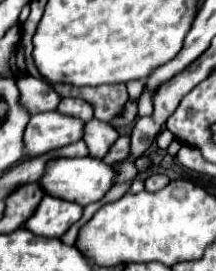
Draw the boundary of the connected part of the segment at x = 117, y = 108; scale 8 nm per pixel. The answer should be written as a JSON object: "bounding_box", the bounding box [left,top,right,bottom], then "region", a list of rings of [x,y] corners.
{"bounding_box":[53,83,127,121],"region":[[[123,83],[119,85],[105,85],[105,87],[73,87],[73,85],[53,85],[63,97],[81,97],[87,99],[95,107],[95,117],[101,121],[113,121],[117,115],[121,115],[127,97],[127,87]]]}

